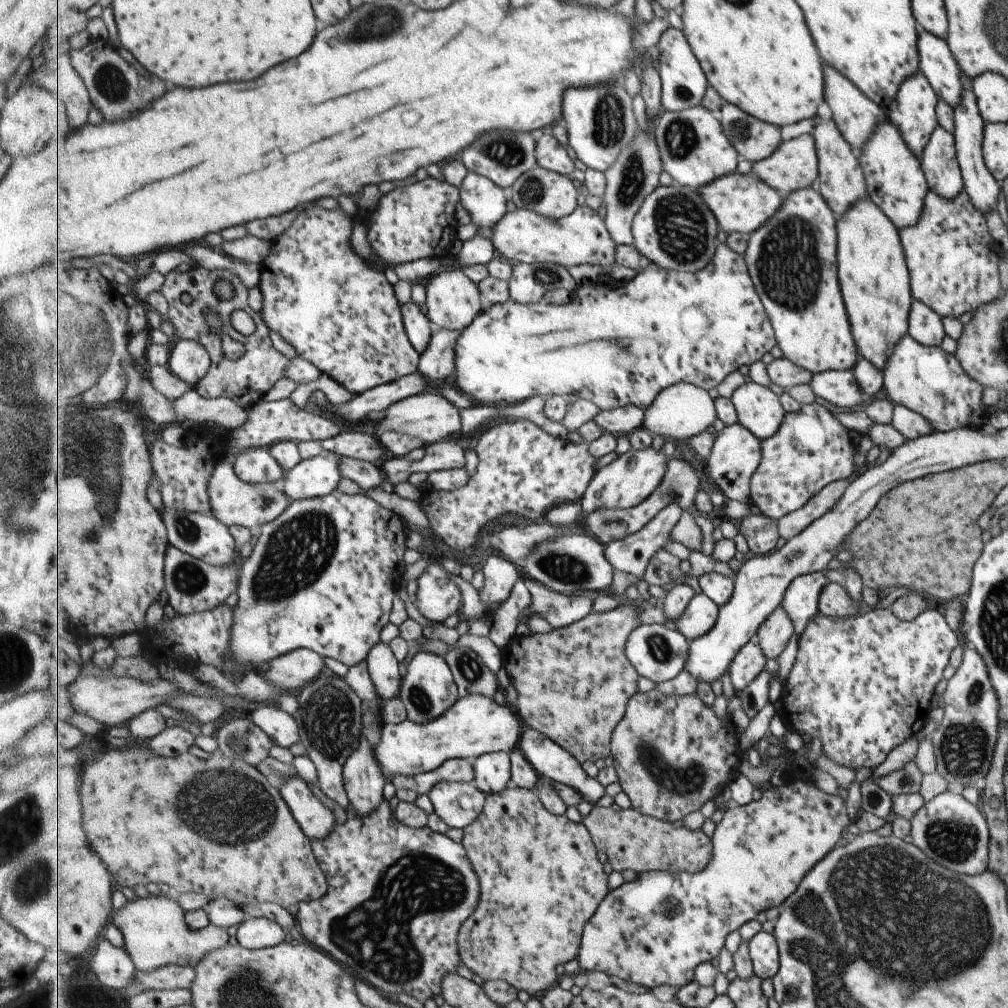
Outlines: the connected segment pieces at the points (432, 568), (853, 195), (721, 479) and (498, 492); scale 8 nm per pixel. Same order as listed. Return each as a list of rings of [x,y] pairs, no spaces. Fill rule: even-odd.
[[[436,560],[429,561],[427,568],[417,579],[418,591],[413,603],[423,617],[431,623],[440,623],[451,615],[460,614],[463,604],[461,590],[441,564]]]
[[[818,118],[812,134],[815,137],[815,150],[818,156],[819,178],[816,178],[818,193],[822,195],[830,209],[838,217],[849,209],[859,199],[865,196],[866,182],[863,182],[862,168],[857,164],[857,158],[853,156],[849,143],[840,133],[833,118]]]
[[[740,422],[724,426],[715,438],[708,456],[711,486],[721,490],[726,498],[749,503],[751,501],[751,481],[764,457],[762,443],[763,441],[756,434]]]
[[[527,419],[492,426],[479,437],[473,449],[477,452],[478,466],[463,488],[445,492],[436,490],[427,480],[427,484],[420,488],[420,502],[417,502],[428,519],[430,534],[440,538],[455,551],[469,550],[481,536],[483,528],[503,514],[517,514],[529,520],[537,520],[559,505],[580,502],[599,470],[599,460],[591,454],[589,444],[571,442],[563,433],[553,435]]]

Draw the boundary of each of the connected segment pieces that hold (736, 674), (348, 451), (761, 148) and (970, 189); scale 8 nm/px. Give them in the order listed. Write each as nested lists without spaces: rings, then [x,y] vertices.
[[[751,639],[735,655],[729,675],[733,688],[741,692],[749,686],[767,666],[767,657],[757,639]]]
[[[367,432],[341,433],[332,439],[321,441],[320,444],[323,450],[334,452],[336,455],[345,455],[369,462],[377,462],[383,456],[379,437]]]
[[[727,102],[720,110],[727,138],[741,156],[752,163],[770,157],[782,144],[781,127],[755,118],[741,107]]]
[[[959,69],[959,80],[961,87],[960,101],[952,108],[954,125],[951,133],[954,136],[955,158],[962,178],[962,189],[967,193],[971,204],[983,214],[989,208],[995,208],[1000,184],[989,174],[987,167],[984,165],[981,145],[985,122],[979,114],[976,98],[970,84],[971,80],[961,69]]]

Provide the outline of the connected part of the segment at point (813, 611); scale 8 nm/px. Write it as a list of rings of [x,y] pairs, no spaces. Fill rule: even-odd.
[[[824,571],[795,578],[783,599],[781,606],[790,614],[790,619],[793,619],[798,636],[805,632],[811,619],[818,614],[819,593],[829,582]]]

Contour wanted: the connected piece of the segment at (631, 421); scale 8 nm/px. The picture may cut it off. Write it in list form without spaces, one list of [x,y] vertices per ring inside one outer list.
[[[623,406],[610,411],[601,411],[593,420],[602,432],[628,435],[645,425],[646,409],[640,406]]]

